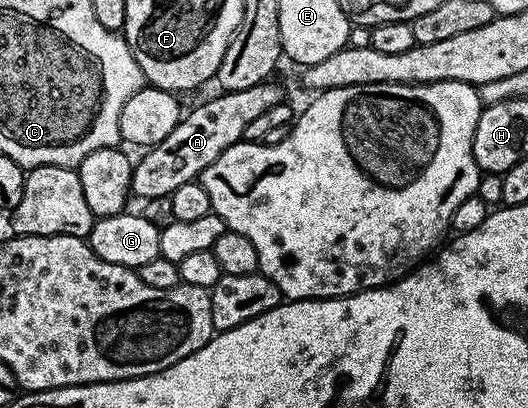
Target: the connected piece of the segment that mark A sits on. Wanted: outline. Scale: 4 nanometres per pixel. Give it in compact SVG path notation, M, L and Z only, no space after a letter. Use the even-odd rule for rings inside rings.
M275 81L258 83L253 89L237 89L236 91L223 91L212 99L204 101L200 107L195 107L191 112L184 114L179 124L155 147L148 147L142 152L143 155L131 169L131 195L146 199L167 197L181 185L194 183L202 176L203 170L225 149L243 139L245 129L256 117L261 117L265 109L273 109L273 105L284 102L285 95Z

